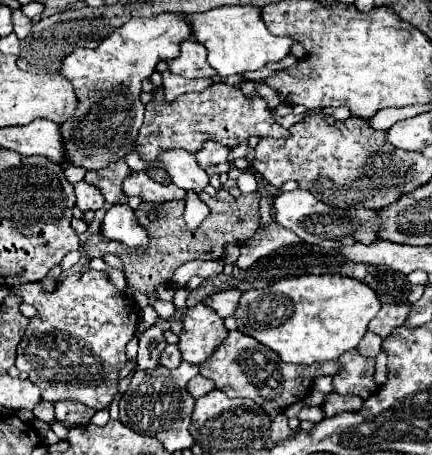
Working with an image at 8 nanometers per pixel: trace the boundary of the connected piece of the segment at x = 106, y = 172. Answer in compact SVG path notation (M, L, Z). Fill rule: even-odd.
M117 160L113 164L109 164L109 168L101 168L101 170L91 170L87 172L85 180L89 184L97 184L97 188L103 192L105 200L109 204L117 204L117 202L125 202L125 192L123 192L123 180L131 174L129 166L125 164L125 160Z

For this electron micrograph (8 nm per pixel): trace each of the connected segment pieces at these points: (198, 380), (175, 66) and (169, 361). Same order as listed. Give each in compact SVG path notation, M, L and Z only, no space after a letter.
M197 374L197 376L193 376L193 378L189 380L187 388L189 388L189 392L191 392L193 398L201 398L201 396L205 396L207 392L215 390L215 384L213 384L213 380L209 380L209 378Z
M195 40L181 42L181 54L175 60L169 60L169 70L183 78L213 78L217 74L209 68L205 46Z
M169 344L169 346L165 348L165 352L161 354L161 364L167 366L167 368L177 368L181 362L183 362L183 360L181 360L181 352L179 352L177 344Z

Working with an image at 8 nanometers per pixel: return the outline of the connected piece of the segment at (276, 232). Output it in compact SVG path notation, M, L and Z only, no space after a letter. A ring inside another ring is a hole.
M245 168L245 172L249 174L255 174L255 178L258 182L258 192L261 194L260 200L260 222L259 229L255 232L255 236L251 240L247 240L245 244L241 244L241 256L237 258L237 264L241 270L249 268L255 260L271 254L273 250L279 250L279 248L285 248L285 246L291 246L291 244L299 244L303 242L301 238L297 238L293 232L281 228L277 222L273 222L270 214L270 200L271 194L267 192L267 182L263 180L263 176L253 168Z

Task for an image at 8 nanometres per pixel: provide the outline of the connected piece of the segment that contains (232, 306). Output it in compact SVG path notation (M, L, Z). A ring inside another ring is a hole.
M237 288L227 290L227 292L217 292L217 294L209 296L205 300L205 304L211 306L221 318L227 318L227 316L233 316L233 312L237 310L237 304L239 304L239 300L241 300L243 294L245 292L243 290L237 290Z

